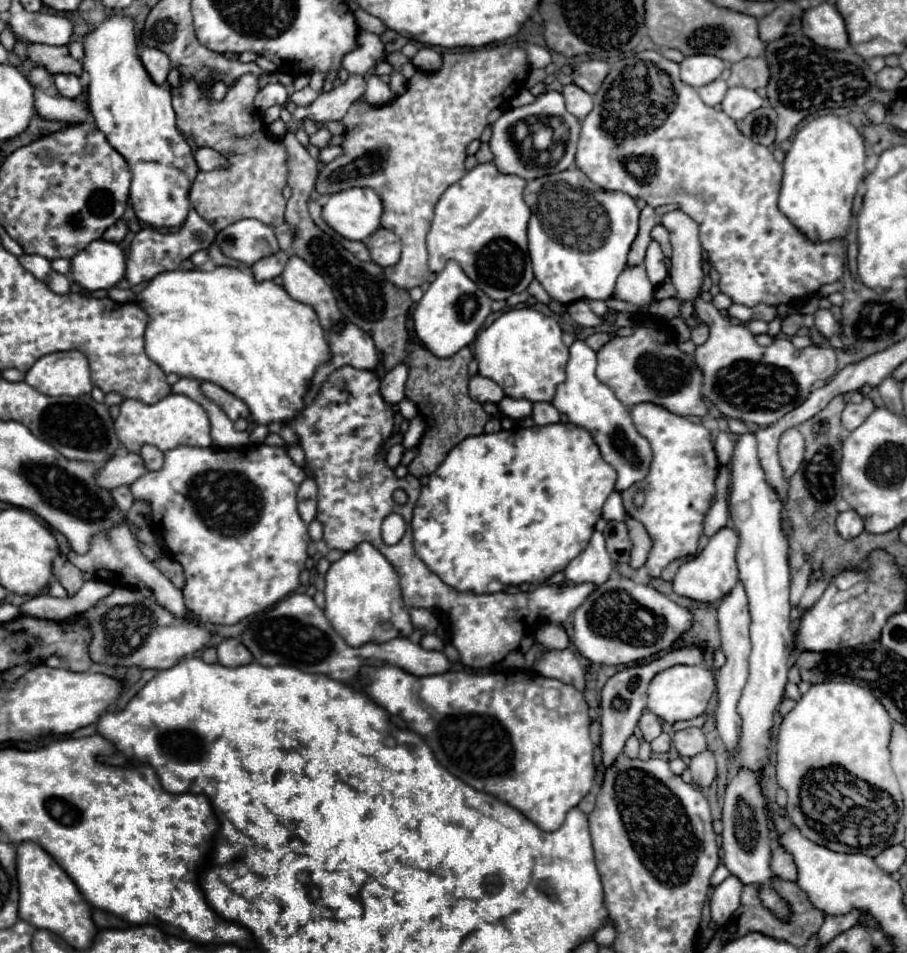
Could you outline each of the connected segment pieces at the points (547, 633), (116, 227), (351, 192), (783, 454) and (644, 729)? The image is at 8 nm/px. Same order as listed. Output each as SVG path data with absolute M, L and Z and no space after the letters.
M544 624L536 630L536 642L542 644L542 648L550 646L550 648L566 648L570 644L568 640L568 634L564 632L562 626L556 626L556 624Z
M118 220L116 224L112 224L106 232L104 232L104 240L108 240L108 242L120 242L124 236L126 236L126 232L128 232L128 228L126 228L126 224L124 224L124 220Z
M370 188L340 190L332 196L328 196L328 202L322 206L324 222L348 240L364 240L374 230L378 230L380 228L380 214L382 214L382 202L380 202L378 194Z
M788 428L782 436L780 436L780 464L784 468L784 476L790 478L802 464L802 456L804 456L804 438L798 432L798 428Z
M644 712L644 714L642 714L642 718L640 718L640 722L638 722L638 728L640 728L642 738L644 738L646 742L652 742L652 740L658 738L660 732L662 732L662 726L660 726L658 716L654 716L654 714L650 714L650 712Z

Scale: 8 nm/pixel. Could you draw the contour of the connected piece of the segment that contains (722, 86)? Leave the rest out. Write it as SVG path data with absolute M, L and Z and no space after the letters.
M718 78L718 80L714 80L714 82L710 82L710 84L702 86L702 88L698 88L698 94L700 94L700 98L704 100L704 104L708 104L708 106L718 106L718 104L724 100L726 90L728 90L728 84Z

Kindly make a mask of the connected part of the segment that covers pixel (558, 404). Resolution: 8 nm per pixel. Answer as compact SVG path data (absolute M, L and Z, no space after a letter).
M576 340L570 346L566 382L558 386L558 392L552 404L558 412L564 412L574 426L584 428L594 438L594 442L600 448L602 458L618 474L616 484L614 484L618 492L630 488L632 484L640 482L648 474L650 460L652 460L650 444L644 436L636 432L628 408L614 396L614 392L604 382L596 378L596 352L590 346L586 346L582 340Z

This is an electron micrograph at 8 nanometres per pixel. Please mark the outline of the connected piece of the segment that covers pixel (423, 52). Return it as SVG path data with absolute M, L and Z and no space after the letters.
M420 48L414 56L412 56L412 60L410 60L418 70L438 70L440 68L440 64L442 64L442 56L436 52L436 50L432 50L432 48Z

